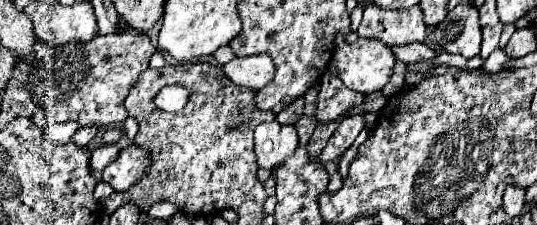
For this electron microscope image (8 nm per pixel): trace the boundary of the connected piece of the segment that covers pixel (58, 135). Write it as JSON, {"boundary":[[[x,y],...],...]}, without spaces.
{"boundary":[[[70,121],[68,123],[50,125],[48,129],[44,129],[44,147],[66,145],[76,129],[78,129],[78,123],[70,123]]]}

